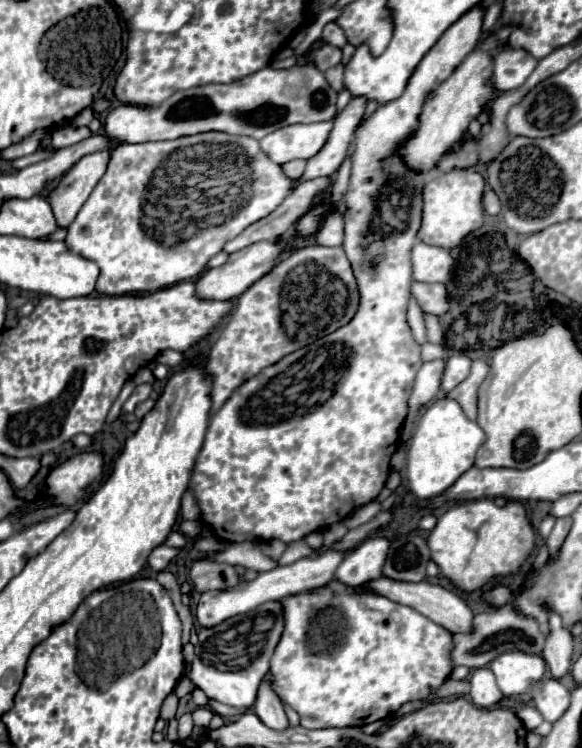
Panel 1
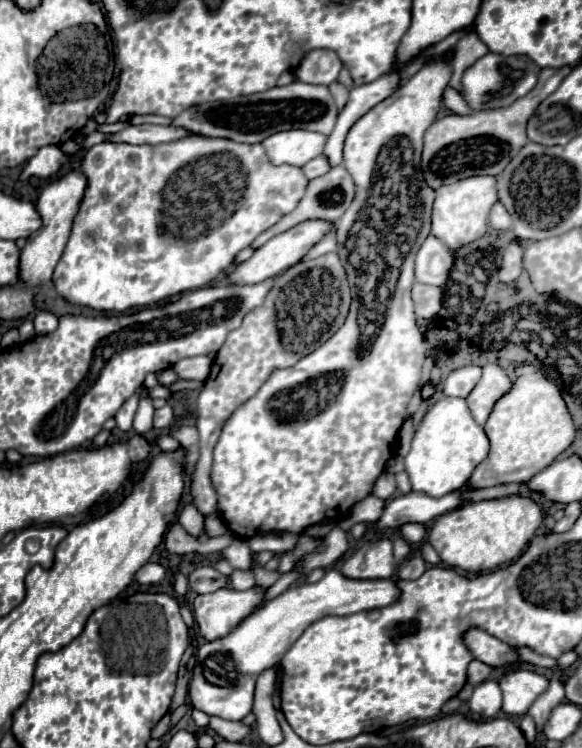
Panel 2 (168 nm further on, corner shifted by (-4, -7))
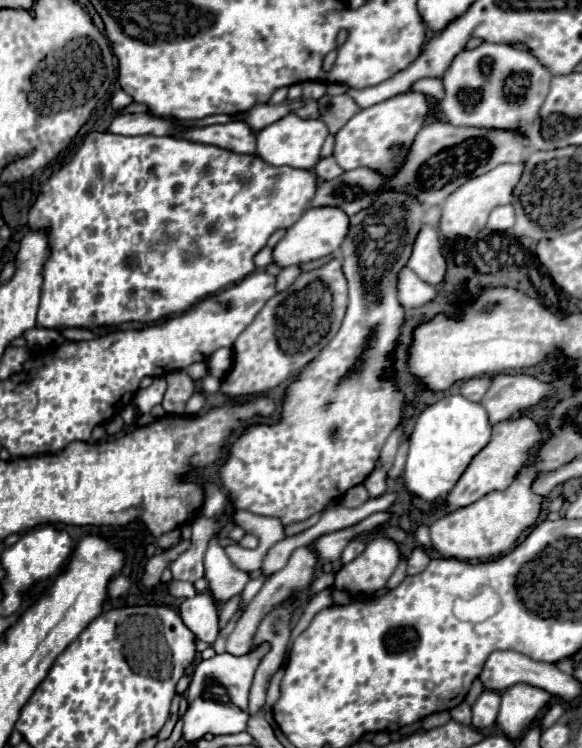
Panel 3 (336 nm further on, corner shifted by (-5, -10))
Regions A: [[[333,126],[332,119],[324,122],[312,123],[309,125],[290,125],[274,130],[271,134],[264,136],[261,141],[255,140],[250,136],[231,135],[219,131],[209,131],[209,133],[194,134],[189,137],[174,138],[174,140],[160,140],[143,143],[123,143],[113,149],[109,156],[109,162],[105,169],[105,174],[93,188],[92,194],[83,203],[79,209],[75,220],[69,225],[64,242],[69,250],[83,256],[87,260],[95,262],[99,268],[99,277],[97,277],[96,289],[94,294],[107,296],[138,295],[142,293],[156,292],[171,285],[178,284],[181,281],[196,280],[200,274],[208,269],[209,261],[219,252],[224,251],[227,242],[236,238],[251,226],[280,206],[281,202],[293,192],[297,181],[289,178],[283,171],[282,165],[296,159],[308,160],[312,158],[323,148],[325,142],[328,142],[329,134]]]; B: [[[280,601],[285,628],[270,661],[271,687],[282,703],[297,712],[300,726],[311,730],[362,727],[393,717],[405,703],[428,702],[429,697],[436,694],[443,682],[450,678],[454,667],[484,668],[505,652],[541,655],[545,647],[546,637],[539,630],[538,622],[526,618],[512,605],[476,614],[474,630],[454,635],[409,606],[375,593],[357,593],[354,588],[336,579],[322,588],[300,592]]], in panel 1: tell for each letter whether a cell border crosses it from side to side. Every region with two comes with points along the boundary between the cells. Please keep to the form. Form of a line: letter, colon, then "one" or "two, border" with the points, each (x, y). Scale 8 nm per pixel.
A: two, border (260, 141), (259, 147), (273, 161), (281, 165)
B: two, border (453, 634), (451, 660), (454, 666)

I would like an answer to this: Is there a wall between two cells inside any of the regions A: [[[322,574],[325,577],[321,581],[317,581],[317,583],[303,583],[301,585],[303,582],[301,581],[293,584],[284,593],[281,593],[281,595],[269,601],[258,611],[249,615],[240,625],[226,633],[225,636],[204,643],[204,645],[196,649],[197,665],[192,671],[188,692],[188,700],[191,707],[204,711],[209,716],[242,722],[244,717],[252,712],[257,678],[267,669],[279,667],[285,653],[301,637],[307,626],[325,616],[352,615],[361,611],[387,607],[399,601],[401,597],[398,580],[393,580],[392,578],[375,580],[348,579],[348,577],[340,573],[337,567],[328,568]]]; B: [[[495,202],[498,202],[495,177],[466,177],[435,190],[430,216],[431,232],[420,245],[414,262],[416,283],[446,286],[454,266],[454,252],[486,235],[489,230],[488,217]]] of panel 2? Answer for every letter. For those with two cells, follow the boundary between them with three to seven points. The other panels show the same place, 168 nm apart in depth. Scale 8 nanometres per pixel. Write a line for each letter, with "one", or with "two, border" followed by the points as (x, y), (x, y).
A: one
B: two, border (430, 234), (441, 240), (453, 252)

